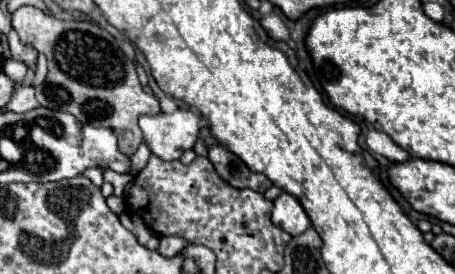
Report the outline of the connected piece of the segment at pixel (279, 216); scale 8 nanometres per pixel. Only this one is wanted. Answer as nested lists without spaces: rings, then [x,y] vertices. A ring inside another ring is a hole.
[[[281,192],[275,198],[273,204],[275,204],[275,208],[273,208],[273,224],[283,228],[285,232],[289,232],[291,236],[299,236],[301,232],[305,232],[311,226],[305,210],[301,208],[301,204],[291,194]]]

